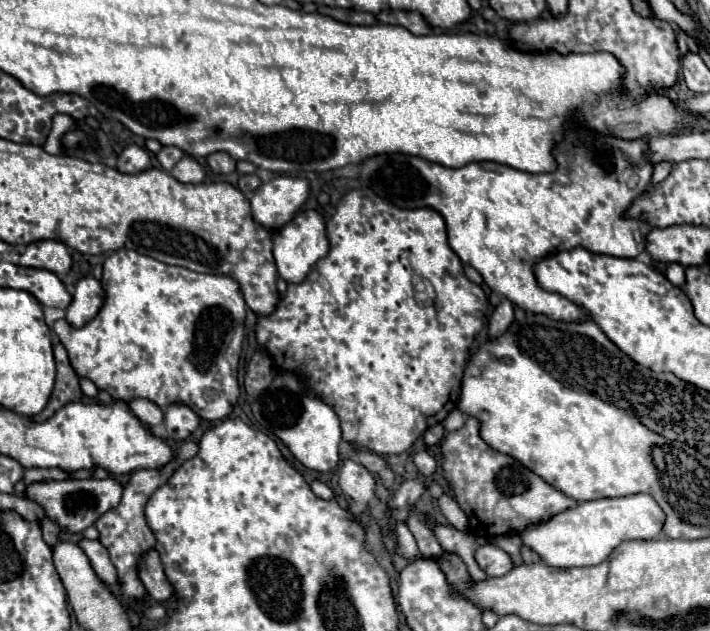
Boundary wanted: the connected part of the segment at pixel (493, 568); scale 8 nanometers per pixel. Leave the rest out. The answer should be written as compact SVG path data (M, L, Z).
M494 544L480 546L476 550L476 562L492 578L506 576L514 568L514 562L512 562L510 554L506 554L502 548L498 548Z

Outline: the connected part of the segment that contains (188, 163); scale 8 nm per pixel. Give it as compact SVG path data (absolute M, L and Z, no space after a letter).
M184 156L172 170L170 174L174 178L178 178L180 182L190 182L190 184L200 184L206 178L206 170L200 162L196 162L196 158Z

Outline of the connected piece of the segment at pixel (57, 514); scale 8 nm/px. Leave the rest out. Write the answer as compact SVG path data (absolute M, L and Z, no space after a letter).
M86 478L86 480L62 480L62 482L42 480L42 482L28 484L24 490L24 496L34 500L38 506L42 506L46 516L62 530L70 534L78 534L78 532L84 532L88 526L92 526L102 514L118 506L122 498L122 486L114 478L106 478L106 480Z

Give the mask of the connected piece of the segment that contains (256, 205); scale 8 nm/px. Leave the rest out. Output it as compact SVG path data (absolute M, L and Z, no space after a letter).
M276 176L262 184L252 200L252 218L266 230L280 230L308 198L308 182L304 178Z

